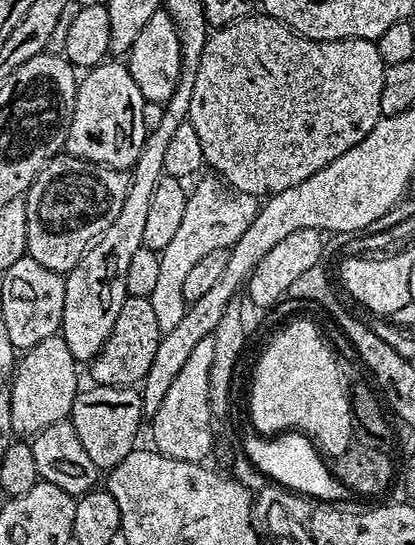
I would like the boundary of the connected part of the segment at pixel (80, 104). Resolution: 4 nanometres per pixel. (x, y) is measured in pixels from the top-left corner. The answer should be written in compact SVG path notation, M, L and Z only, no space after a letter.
M105 59L93 65L79 78L64 149L74 157L81 157L111 169L131 170L142 155L146 130L142 123L145 99L134 83L127 64L116 59Z

